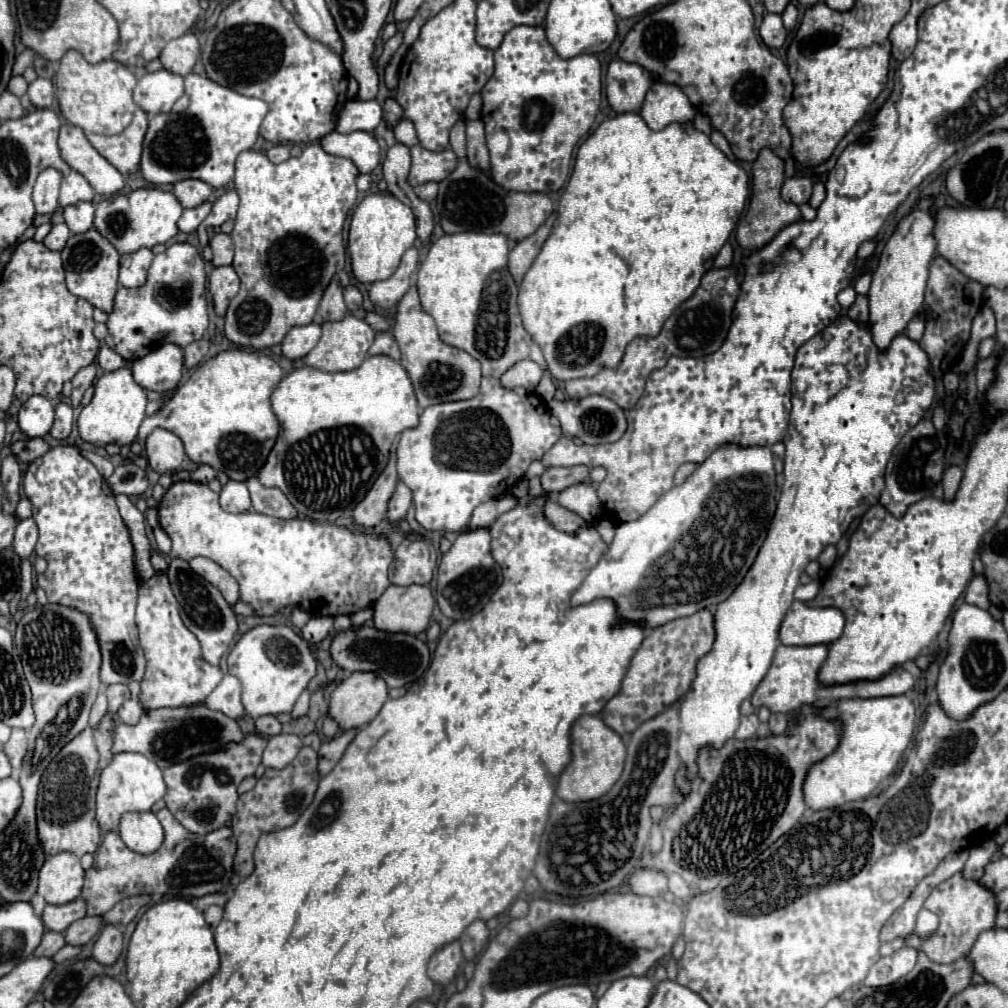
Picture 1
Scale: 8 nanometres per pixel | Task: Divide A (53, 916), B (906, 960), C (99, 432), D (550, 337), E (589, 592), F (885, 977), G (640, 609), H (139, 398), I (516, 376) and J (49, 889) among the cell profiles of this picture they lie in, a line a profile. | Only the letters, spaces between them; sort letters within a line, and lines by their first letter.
A
B F
C H
D
E G
I
J

